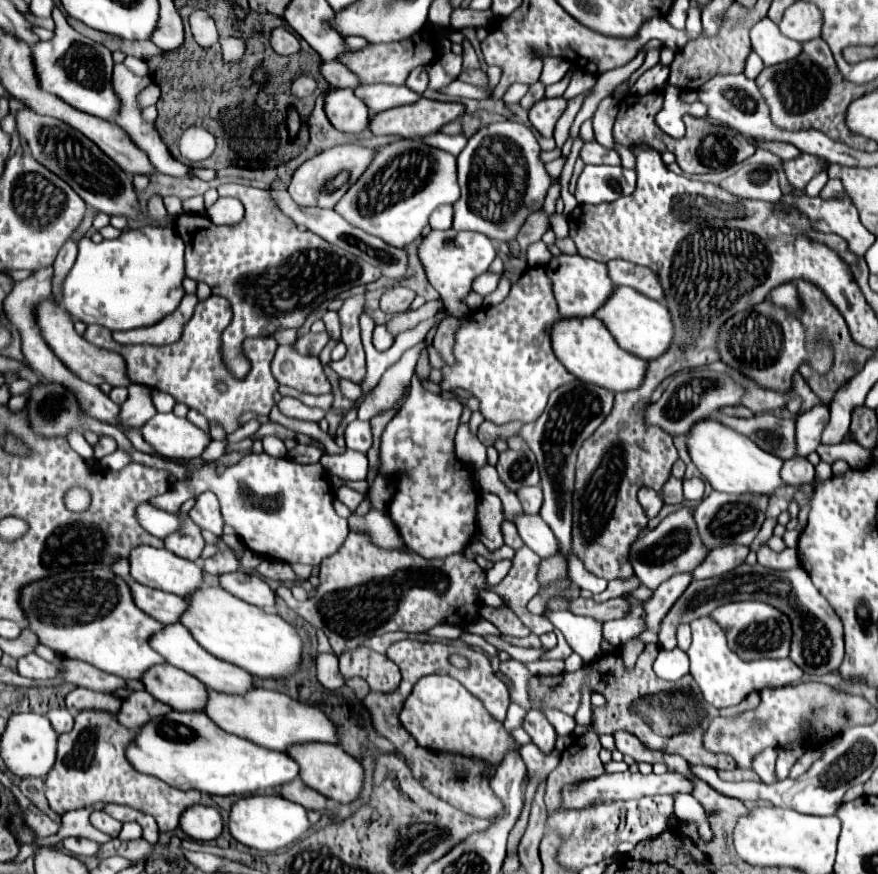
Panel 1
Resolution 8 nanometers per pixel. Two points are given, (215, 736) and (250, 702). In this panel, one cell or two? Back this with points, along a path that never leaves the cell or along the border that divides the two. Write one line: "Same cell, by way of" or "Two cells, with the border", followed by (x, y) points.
Two cells, with the border (204, 711), (204, 714), (209, 715), (227, 733), (248, 739), (261, 747), (265, 747), (265, 749), (287, 753)

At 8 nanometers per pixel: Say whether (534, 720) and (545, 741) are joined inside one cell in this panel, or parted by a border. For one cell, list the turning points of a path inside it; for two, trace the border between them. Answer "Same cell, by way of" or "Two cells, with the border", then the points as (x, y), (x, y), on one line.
Same cell, by way of (538, 728)

